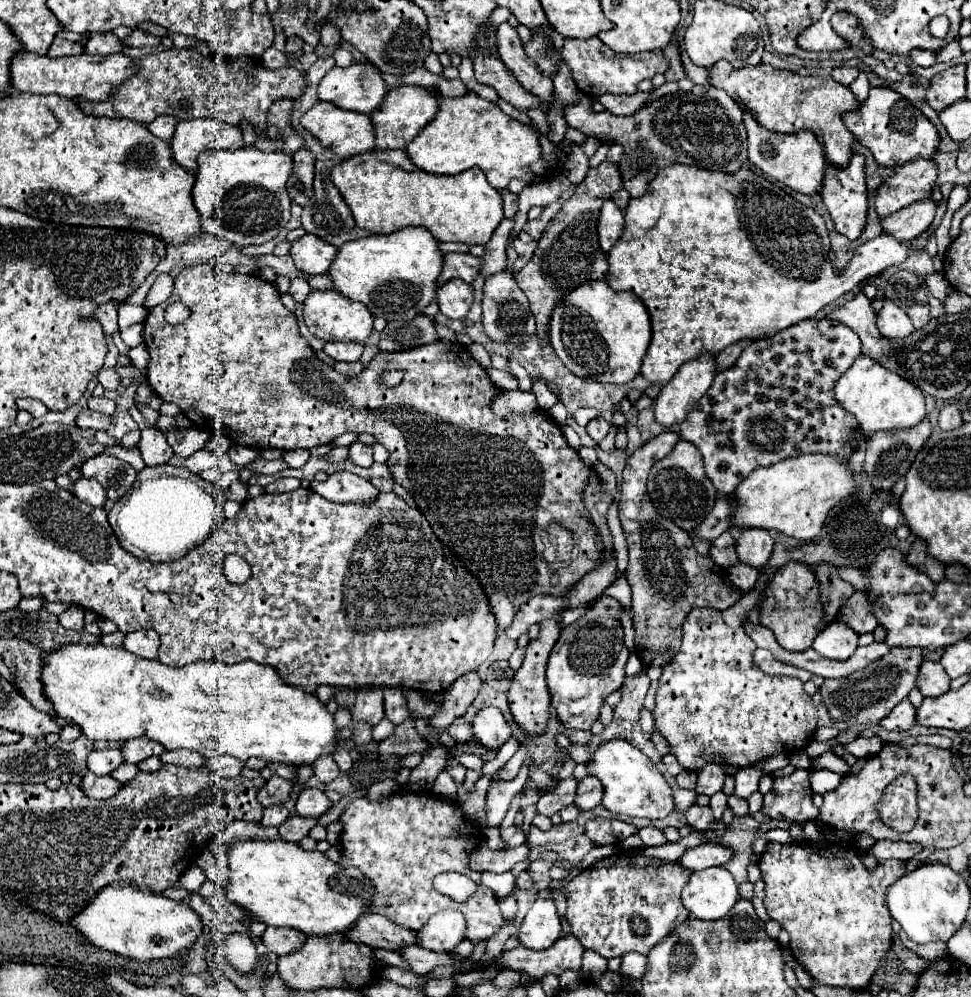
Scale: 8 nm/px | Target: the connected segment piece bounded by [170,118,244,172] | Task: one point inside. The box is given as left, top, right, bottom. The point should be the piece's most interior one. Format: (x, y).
(191, 137)

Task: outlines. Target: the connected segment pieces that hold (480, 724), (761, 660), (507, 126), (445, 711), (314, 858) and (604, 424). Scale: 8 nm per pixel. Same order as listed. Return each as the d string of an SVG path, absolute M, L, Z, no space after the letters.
M484 708L472 718L472 728L476 738L492 750L498 750L510 736L512 736L512 726L504 718L504 714L498 708Z
M760 648L754 652L754 666L760 668L764 674L772 674L772 676L794 676L794 678L800 678L802 682L808 682L812 678L808 670L784 664L776 660L768 650L760 650Z
M468 92L462 98L442 98L436 118L408 144L410 160L430 174L460 174L472 166L484 170L488 182L496 190L504 190L512 178L524 180L528 186L554 174L554 168L542 158L538 132L534 126L522 124L504 114L498 104Z
M470 672L466 676L460 676L456 684L452 684L444 692L444 704L442 710L430 718L430 724L436 728L448 728L450 722L458 716L464 716L468 712L468 706L474 702L476 694L480 692L482 680L478 672Z
M250 840L236 842L228 852L230 864L230 884L226 888L226 898L268 926L296 928L308 936L328 936L328 934L346 934L354 924L370 912L370 902L374 898L374 888L358 868L342 868L332 862L324 852L304 850L300 844L278 840Z
M594 418L594 420L590 420L590 424L586 426L586 432L588 432L596 442L604 440L606 434L608 434L608 430L610 430L610 422L604 420L604 418Z

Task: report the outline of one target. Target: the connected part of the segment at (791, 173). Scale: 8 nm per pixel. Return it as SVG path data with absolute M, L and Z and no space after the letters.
M744 110L744 124L748 130L748 160L760 168L768 178L800 192L806 196L814 196L822 188L824 180L824 170L826 170L826 158L822 152L820 142L810 130L800 130L796 134L780 134L766 130L760 126L754 116Z

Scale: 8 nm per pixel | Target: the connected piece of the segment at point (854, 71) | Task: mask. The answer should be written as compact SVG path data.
M840 66L832 70L832 78L844 86L850 86L854 82L854 78L858 76L858 68L850 68L850 66Z

